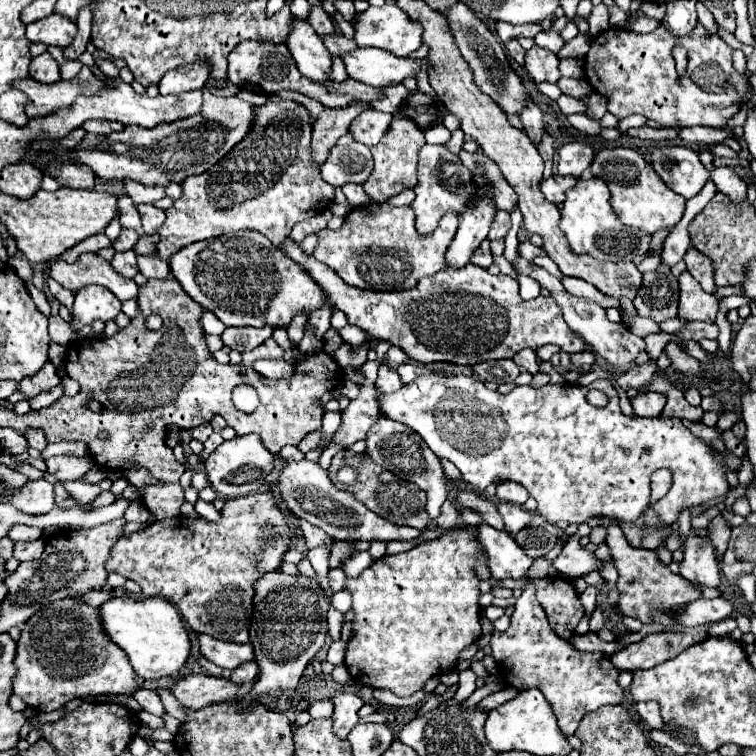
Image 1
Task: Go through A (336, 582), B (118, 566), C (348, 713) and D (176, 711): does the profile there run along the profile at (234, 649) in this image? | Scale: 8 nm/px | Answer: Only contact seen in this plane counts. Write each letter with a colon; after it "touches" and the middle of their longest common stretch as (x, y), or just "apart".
A: apart
B: touches (223, 640)
C: apart
D: apart

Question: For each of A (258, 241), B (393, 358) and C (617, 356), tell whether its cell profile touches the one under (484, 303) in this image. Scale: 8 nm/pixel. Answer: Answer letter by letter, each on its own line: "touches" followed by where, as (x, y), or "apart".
A: touches (303, 268)
B: touches (403, 352)
C: touches (566, 322)

